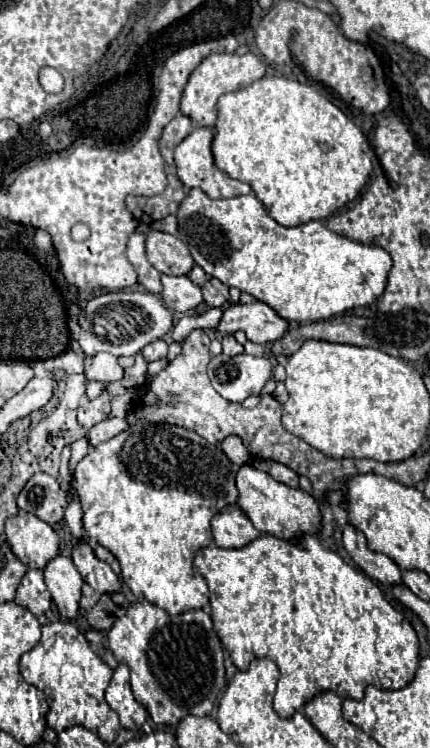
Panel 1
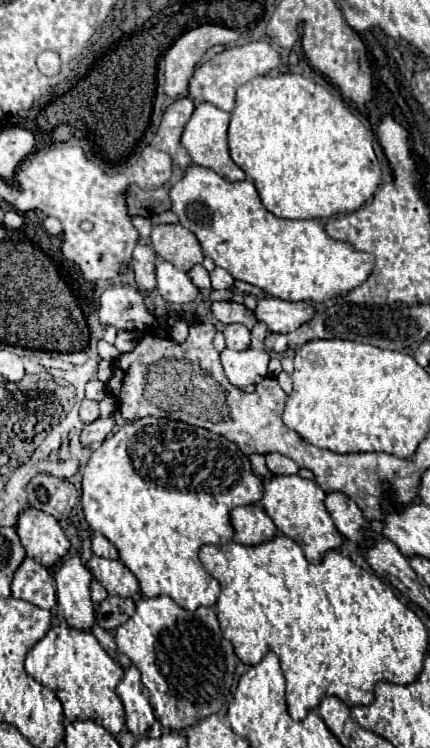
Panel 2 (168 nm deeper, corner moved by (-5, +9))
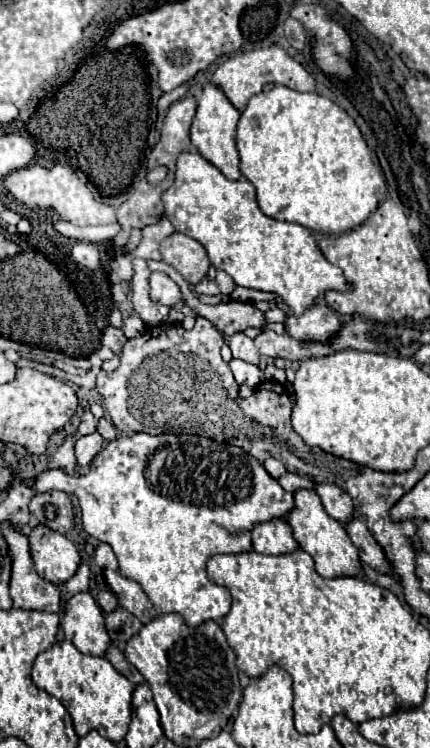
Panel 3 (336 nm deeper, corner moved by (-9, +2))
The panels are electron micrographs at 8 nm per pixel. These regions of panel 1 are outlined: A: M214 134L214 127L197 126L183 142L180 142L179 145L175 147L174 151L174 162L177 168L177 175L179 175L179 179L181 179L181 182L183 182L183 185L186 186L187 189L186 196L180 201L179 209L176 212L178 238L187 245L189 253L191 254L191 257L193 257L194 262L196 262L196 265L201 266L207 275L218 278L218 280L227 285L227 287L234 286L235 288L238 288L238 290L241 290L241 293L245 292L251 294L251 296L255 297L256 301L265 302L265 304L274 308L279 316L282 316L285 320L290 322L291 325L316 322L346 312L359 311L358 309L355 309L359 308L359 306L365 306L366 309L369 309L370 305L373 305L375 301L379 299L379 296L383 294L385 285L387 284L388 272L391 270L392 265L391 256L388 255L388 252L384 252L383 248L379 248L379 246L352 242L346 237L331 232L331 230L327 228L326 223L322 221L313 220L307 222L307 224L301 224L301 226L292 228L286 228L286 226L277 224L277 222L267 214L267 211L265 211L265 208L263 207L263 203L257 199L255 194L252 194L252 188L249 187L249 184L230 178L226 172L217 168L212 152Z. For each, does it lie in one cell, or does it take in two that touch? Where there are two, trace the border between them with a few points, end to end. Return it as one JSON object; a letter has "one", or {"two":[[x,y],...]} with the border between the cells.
{"A":{"two":[[187,190],[190,187],[200,187],[214,198],[251,193]]}}

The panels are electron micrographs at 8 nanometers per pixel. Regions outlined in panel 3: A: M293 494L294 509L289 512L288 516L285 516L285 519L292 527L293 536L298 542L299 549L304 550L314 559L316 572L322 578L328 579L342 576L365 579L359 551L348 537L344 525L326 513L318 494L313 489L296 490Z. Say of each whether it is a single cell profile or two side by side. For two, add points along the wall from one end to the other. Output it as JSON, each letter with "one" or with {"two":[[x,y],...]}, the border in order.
{"A":"one"}

